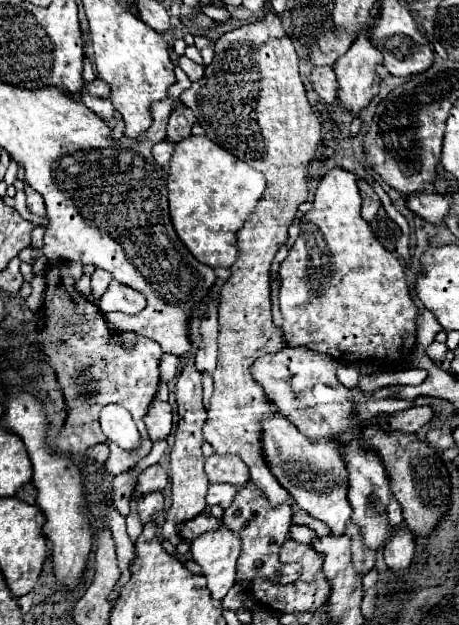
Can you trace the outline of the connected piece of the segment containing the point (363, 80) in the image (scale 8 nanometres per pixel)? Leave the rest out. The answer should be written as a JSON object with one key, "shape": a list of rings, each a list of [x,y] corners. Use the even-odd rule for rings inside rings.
{"shape":[[[366,26],[358,38],[354,40],[354,44],[350,46],[350,50],[338,58],[338,62],[334,64],[334,72],[336,72],[336,80],[338,80],[338,102],[358,114],[362,108],[366,108],[374,96],[378,96],[378,90],[380,90],[380,78],[378,78],[378,72],[376,72],[376,66],[382,64],[382,54],[370,44],[370,26]]]}

